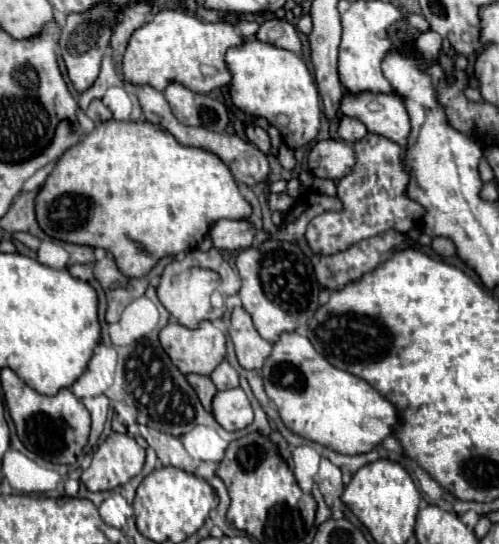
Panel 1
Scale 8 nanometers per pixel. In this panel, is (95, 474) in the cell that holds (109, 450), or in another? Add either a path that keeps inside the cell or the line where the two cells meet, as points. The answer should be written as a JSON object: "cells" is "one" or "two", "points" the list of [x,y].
{"cells":"one","points":[[96,460]]}

